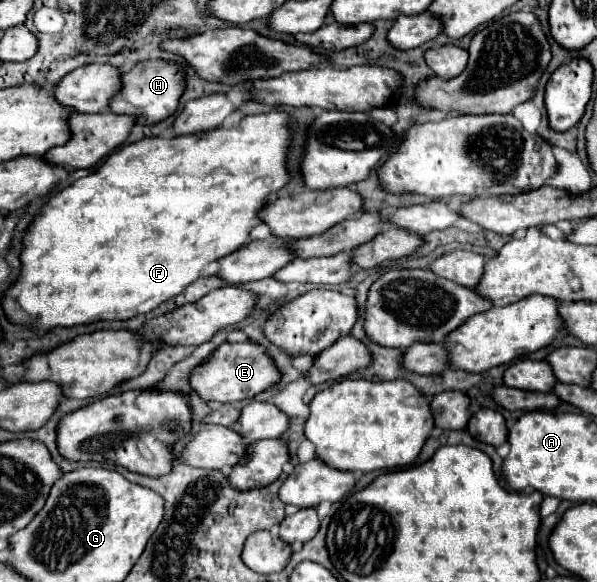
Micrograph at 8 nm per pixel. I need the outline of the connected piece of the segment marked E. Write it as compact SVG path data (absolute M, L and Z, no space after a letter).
M225 342L211 354L211 358L203 366L199 366L191 374L191 386L199 392L203 400L209 402L235 402L235 400L253 398L259 392L265 392L267 388L279 384L279 380L281 380L281 372L275 366L271 354L255 342L245 342L245 344Z

